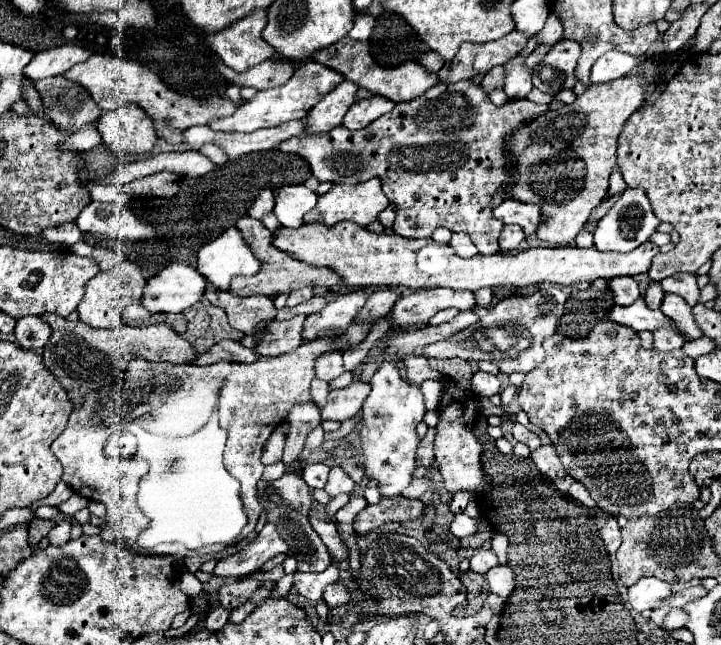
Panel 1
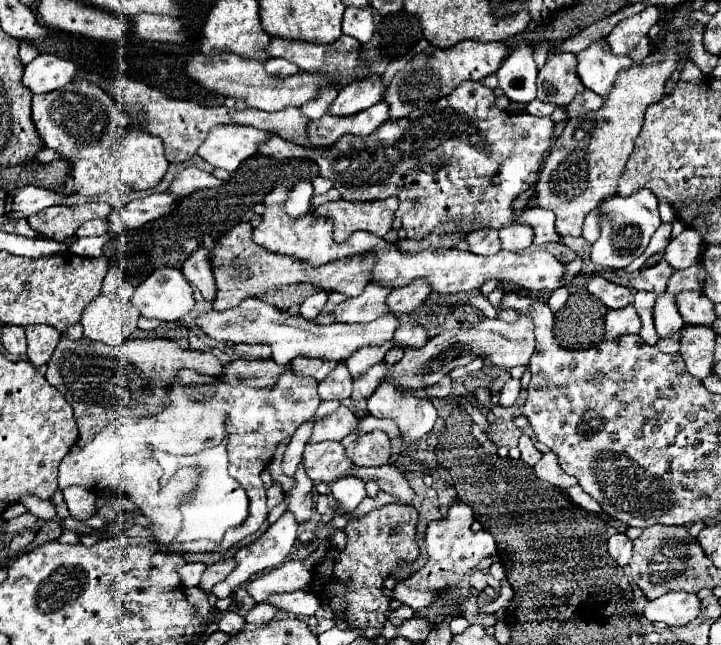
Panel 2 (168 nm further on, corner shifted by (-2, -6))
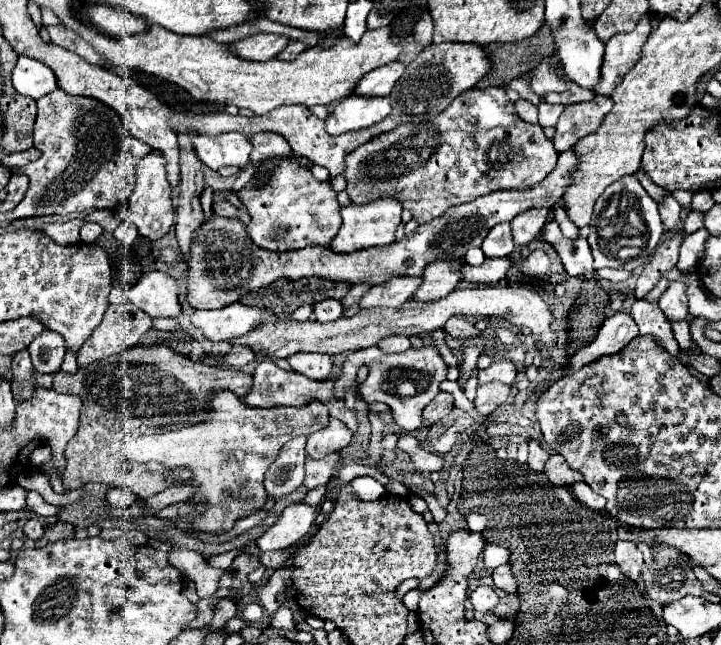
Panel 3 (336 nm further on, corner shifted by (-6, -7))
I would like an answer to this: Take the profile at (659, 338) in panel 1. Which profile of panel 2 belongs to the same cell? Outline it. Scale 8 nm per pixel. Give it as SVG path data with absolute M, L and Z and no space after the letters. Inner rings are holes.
M673 294L659 296L657 302L655 302L655 328L657 328L657 334L661 338L667 338L683 326L685 326L685 322L683 322L683 318L677 310Z

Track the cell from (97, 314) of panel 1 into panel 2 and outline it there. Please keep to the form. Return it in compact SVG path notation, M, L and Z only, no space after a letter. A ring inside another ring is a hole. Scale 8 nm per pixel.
M125 282L109 296L97 296L83 312L83 336L111 346L125 342L137 330L137 320L141 316L131 304L133 290L135 288Z

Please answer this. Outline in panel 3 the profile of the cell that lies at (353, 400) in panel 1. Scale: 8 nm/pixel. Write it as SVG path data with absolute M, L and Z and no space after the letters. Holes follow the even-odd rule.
M331 419L325 429L307 437L307 455L313 459L321 459L331 451L339 451L347 447L351 439L353 439L353 433L349 433L349 427L343 421Z

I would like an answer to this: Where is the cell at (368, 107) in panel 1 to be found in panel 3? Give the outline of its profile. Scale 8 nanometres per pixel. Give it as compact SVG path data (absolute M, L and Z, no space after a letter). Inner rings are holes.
M345 97L333 113L325 119L329 135L341 135L357 129L371 127L391 113L389 97Z

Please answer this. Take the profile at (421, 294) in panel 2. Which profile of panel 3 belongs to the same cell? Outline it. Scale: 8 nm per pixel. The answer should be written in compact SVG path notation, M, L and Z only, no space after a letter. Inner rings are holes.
M433 261L425 267L421 275L421 285L417 293L413 293L413 301L437 301L451 293L457 283L461 281L461 275L455 271L461 265L461 261Z

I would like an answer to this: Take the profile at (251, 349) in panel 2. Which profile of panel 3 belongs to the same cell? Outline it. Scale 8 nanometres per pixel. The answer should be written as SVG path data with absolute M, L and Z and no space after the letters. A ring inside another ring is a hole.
M233 345L231 351L221 359L221 367L233 367L233 369L241 369L243 365L247 365L249 361L255 359L255 353L251 353L251 349L243 347L243 345Z

